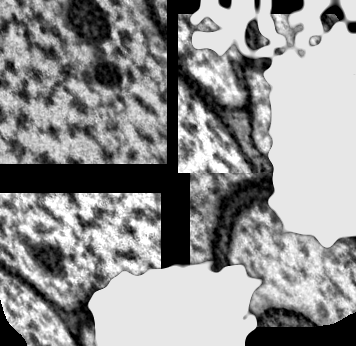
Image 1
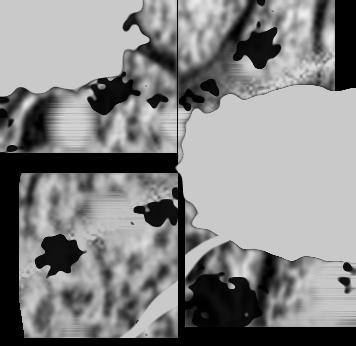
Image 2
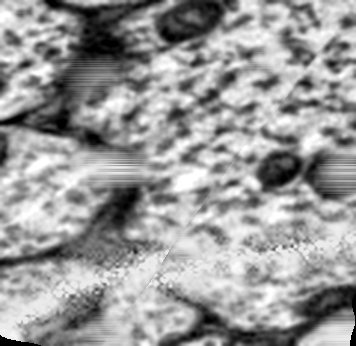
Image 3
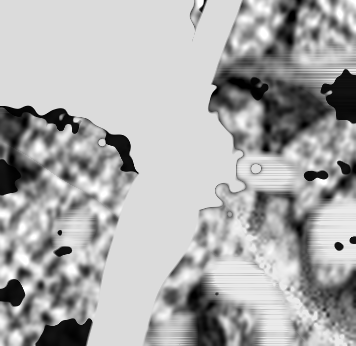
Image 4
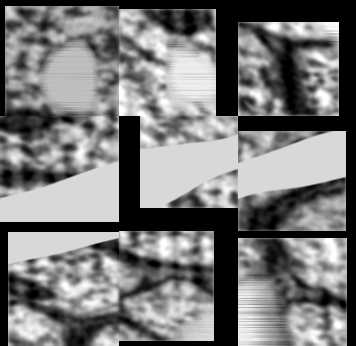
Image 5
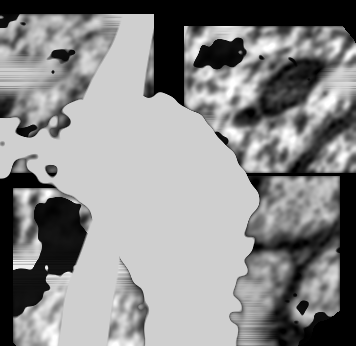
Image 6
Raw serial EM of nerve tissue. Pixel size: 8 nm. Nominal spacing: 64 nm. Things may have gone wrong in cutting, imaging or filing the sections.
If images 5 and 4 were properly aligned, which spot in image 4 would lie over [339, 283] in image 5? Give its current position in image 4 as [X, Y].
[268, 5]

